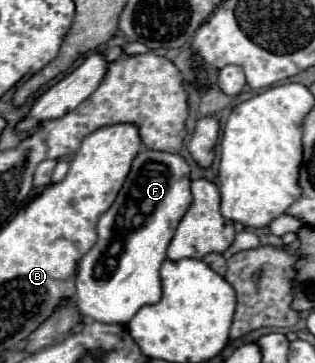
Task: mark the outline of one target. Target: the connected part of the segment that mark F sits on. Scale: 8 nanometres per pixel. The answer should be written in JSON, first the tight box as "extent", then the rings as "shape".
{"extent":[75,149,193,323],"shape":[[[143,149],[131,165],[131,171],[121,187],[115,203],[99,217],[97,233],[99,239],[95,247],[79,261],[77,269],[77,295],[75,305],[77,311],[89,321],[111,321],[111,323],[129,323],[131,317],[149,303],[159,301],[161,297],[161,279],[159,269],[161,263],[167,259],[167,247],[173,239],[175,227],[187,213],[193,197],[191,197],[191,167],[185,157],[167,153],[167,151],[153,151]]]}

